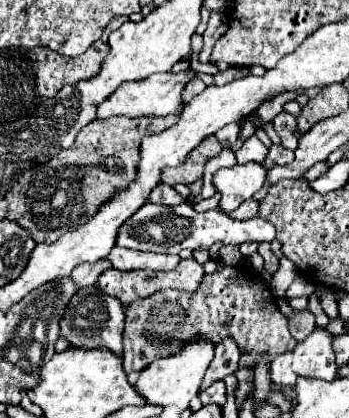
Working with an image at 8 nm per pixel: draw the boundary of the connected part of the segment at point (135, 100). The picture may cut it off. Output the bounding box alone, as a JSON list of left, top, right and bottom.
[97,72,193,120]

